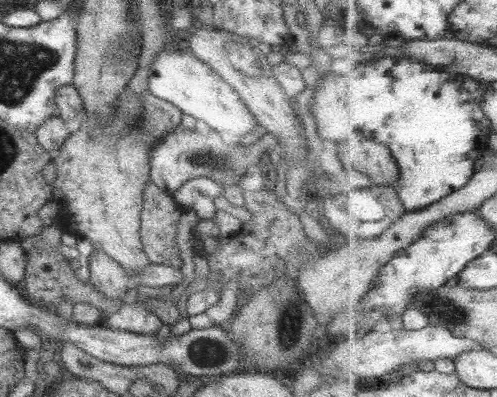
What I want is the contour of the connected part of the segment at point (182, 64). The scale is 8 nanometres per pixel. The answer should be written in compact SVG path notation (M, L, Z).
M162 50L151 63L148 72L148 92L170 102L195 121L205 123L210 130L227 130L241 140L257 126L256 120L239 95L213 69L196 56Z

